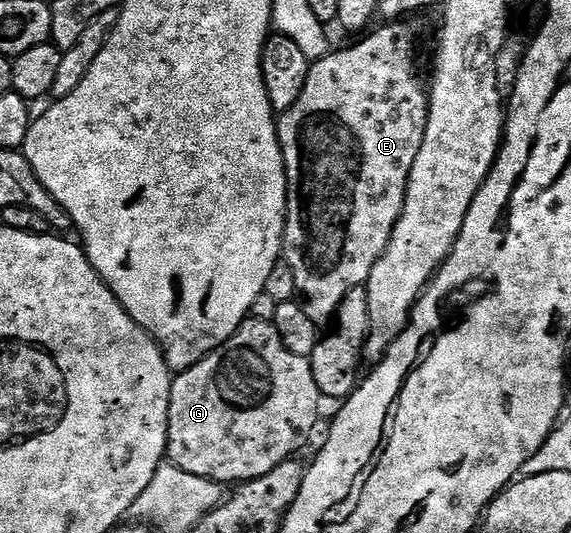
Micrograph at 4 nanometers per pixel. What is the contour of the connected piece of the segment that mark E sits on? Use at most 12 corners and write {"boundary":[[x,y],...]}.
{"boundary":[[398,20],[277,118],[283,260],[324,327],[387,248],[429,96]]}

